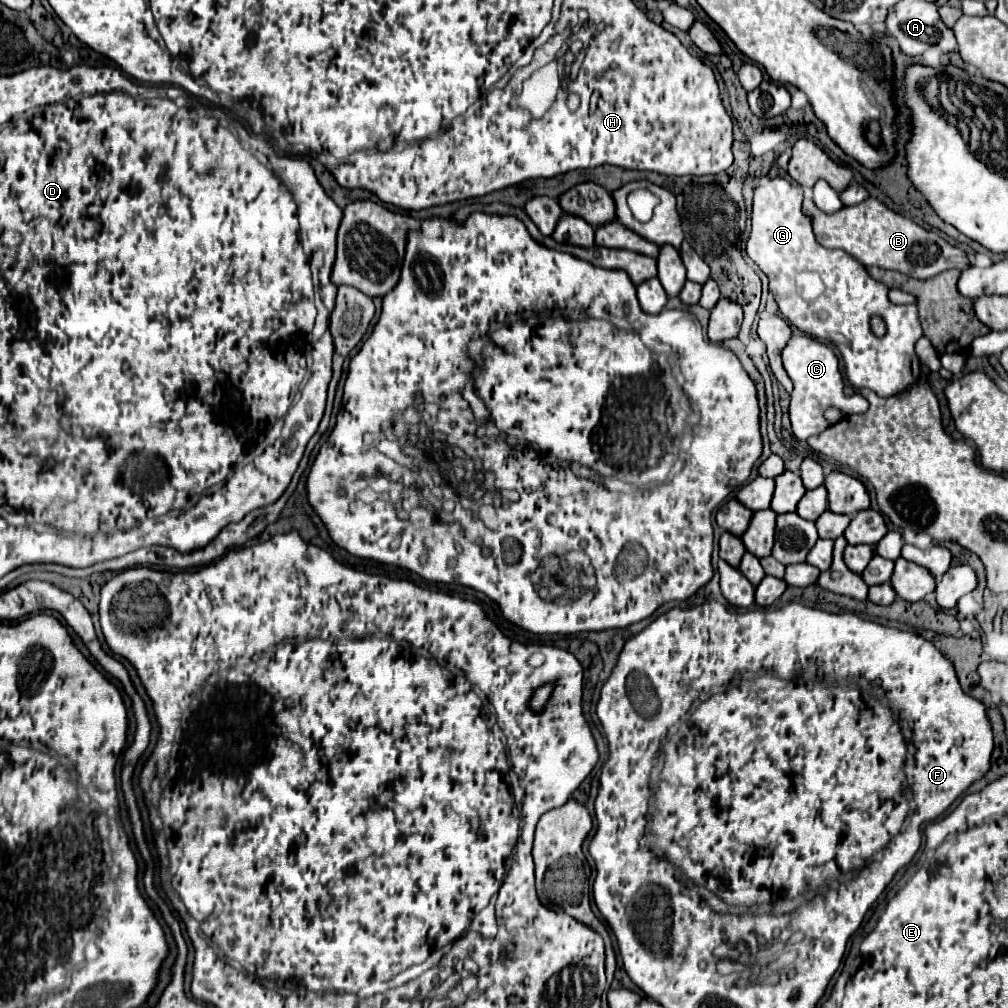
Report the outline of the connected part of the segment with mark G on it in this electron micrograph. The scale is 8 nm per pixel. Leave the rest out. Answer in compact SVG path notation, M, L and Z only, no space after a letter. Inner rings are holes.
M774 178L764 184L760 184L754 190L754 208L752 208L752 232L746 242L748 256L760 266L760 270L768 276L770 280L770 292L776 296L780 312L786 320L790 320L798 330L832 342L844 360L844 370L846 370L846 380L854 388L870 388L880 396L894 396L906 390L910 384L914 384L920 376L920 360L916 358L914 344L922 336L922 326L918 320L918 306L916 304L902 304L896 306L888 300L888 288L880 282L876 282L866 268L846 254L844 250L830 250L818 244L814 230L812 230L812 220L802 212L802 192L794 184L786 182L784 178ZM804 270L816 270L822 274L824 280L824 292L816 300L804 300L796 292L796 274ZM874 314L880 314L886 320L886 336L876 338L870 330L870 318Z

